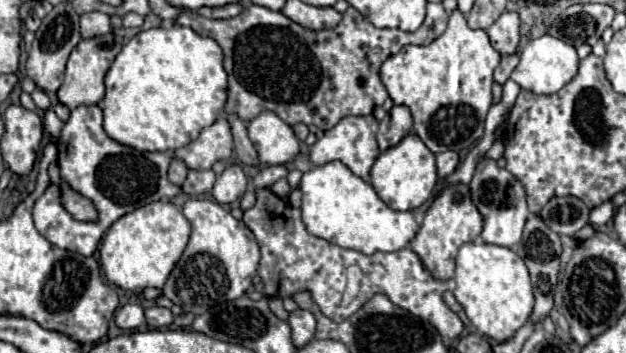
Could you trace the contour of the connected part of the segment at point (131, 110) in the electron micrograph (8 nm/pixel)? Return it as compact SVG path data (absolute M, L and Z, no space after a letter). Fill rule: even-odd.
M178 24L136 34L112 62L104 84L104 132L142 152L172 152L190 144L202 128L218 120L226 104L220 46Z

